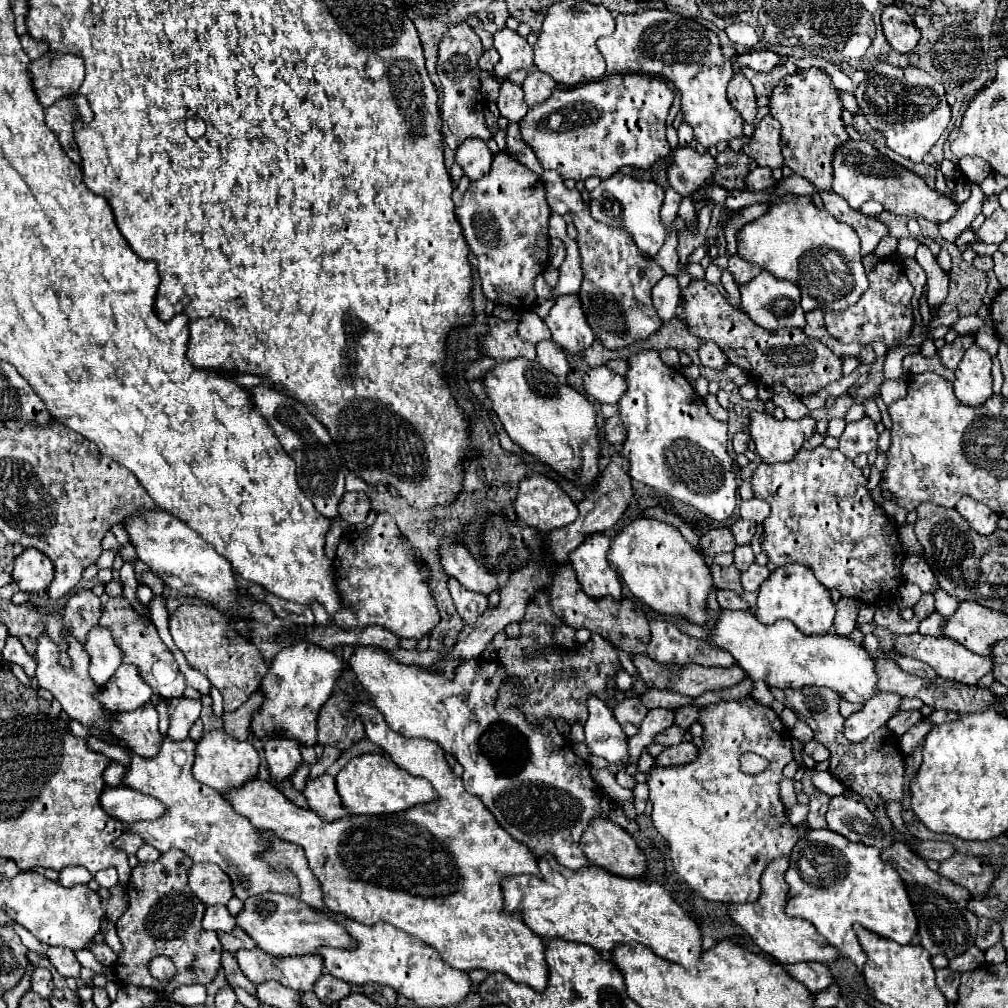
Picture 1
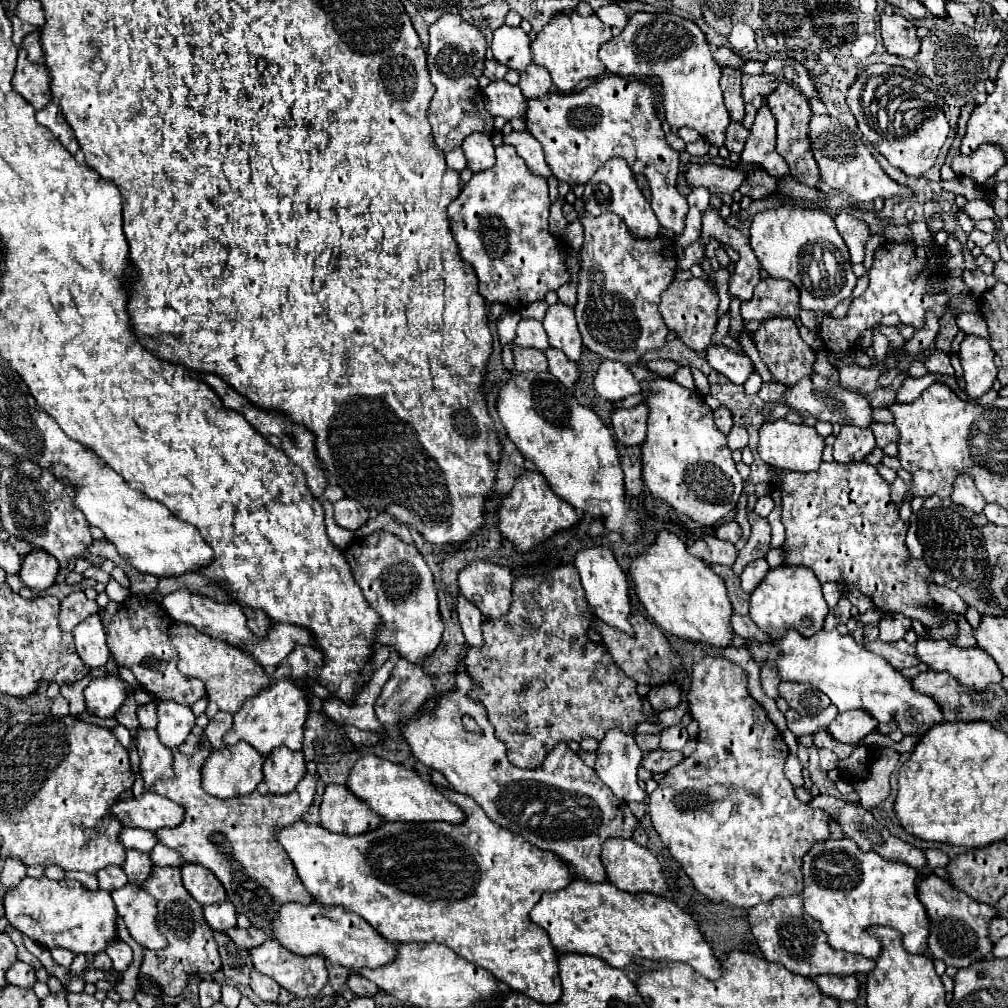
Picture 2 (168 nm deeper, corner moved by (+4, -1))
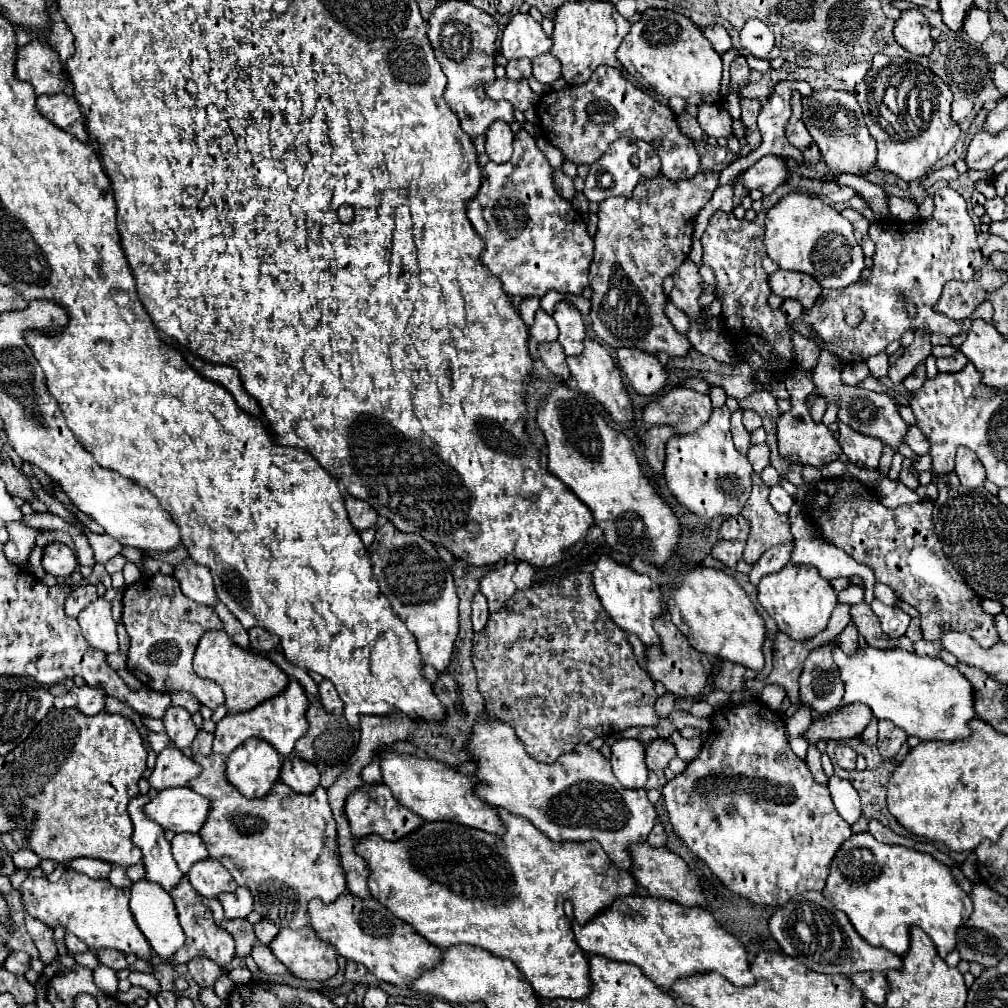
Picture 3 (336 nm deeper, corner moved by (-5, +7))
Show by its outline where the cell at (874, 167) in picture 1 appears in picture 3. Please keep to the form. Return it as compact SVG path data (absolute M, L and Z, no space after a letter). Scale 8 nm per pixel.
M831 88L813 90L811 96L803 98L803 124L817 142L821 156L831 170L859 174L861 170L871 170L875 166L877 148L867 132L863 112L853 92L831 90Z

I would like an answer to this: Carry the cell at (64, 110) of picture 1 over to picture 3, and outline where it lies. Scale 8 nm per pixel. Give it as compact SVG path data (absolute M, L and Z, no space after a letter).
M59 92L55 96L39 96L37 110L49 122L53 122L57 128L73 134L81 142L87 142L89 134L83 124L83 114L81 114L81 108L73 96L69 96L65 92Z

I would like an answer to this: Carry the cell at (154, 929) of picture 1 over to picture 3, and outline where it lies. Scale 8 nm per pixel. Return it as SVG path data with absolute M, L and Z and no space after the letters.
M183 878L181 884L171 892L171 898L175 902L175 908L177 910L179 923L181 928L185 930L187 938L189 938L189 950L187 948L181 948L177 954L175 954L175 964L181 964L181 962L189 962L191 958L195 956L207 956L209 960L213 960L215 964L219 964L221 968L229 966L229 962L233 960L235 956L235 942L233 942L233 936L215 924L213 916L211 916L211 910L201 902L201 896L191 888L189 880Z

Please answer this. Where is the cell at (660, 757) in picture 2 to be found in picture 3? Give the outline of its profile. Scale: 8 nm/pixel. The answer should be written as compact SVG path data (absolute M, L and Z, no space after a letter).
M657 738L645 746L645 764L649 770L667 768L667 764L673 756L675 756L675 746L665 738Z

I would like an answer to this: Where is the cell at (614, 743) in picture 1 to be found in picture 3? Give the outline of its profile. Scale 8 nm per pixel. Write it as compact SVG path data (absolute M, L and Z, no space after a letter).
M619 738L611 746L613 774L625 788L645 788L647 766L643 760L643 744L639 740Z

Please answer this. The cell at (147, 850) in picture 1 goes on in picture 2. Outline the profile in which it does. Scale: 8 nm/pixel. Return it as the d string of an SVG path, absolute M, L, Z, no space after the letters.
M156 844L150 852L150 858L156 866L182 866L184 860L178 858L178 852L170 852L170 848Z

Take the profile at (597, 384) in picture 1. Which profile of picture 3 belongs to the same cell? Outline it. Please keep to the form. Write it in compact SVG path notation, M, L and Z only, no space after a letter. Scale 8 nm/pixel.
M619 348L617 360L625 378L629 380L633 390L637 390L637 394L653 396L669 384L667 370L655 354L637 348Z

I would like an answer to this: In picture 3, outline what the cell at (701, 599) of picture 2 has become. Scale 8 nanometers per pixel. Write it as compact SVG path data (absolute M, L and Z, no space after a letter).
M689 566L683 570L683 576L683 586L673 590L667 604L673 624L689 626L689 632L683 632L689 644L697 652L717 656L719 660L729 660L755 672L763 670L765 622L743 592L743 588L735 582L735 578L723 574L721 570L705 566Z

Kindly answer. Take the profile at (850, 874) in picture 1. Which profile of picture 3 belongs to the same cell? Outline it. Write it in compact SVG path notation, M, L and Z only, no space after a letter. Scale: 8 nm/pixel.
M869 832L853 834L843 844L843 848L839 848L839 852L835 854L835 860L831 862L831 872L829 872L827 886L825 886L823 894L827 898L831 898L835 908L841 908L843 912L847 912L855 930L869 944L887 948L899 956L907 954L907 950L909 950L911 926L919 926L931 936L939 956L945 958L957 946L957 930L973 914L973 902L971 902L969 894L963 892L957 878L951 874L949 866L937 862L931 854L923 854L913 848L877 842Z

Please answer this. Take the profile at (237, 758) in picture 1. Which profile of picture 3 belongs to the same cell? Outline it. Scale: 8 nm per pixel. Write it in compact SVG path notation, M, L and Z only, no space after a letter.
M245 740L227 758L227 780L245 798L265 798L281 772L281 756L265 740Z

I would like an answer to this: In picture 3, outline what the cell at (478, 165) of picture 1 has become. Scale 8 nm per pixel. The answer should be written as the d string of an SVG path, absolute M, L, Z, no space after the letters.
M493 122L485 134L487 138L487 154L491 162L507 162L513 154L513 130L507 122Z

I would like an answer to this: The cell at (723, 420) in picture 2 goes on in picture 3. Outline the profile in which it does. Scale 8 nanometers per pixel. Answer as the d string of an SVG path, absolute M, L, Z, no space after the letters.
M737 410L731 416L731 432L733 432L733 440L735 440L735 448L741 454L747 454L749 446L751 446L751 434L745 430L745 426L741 424L741 410Z

